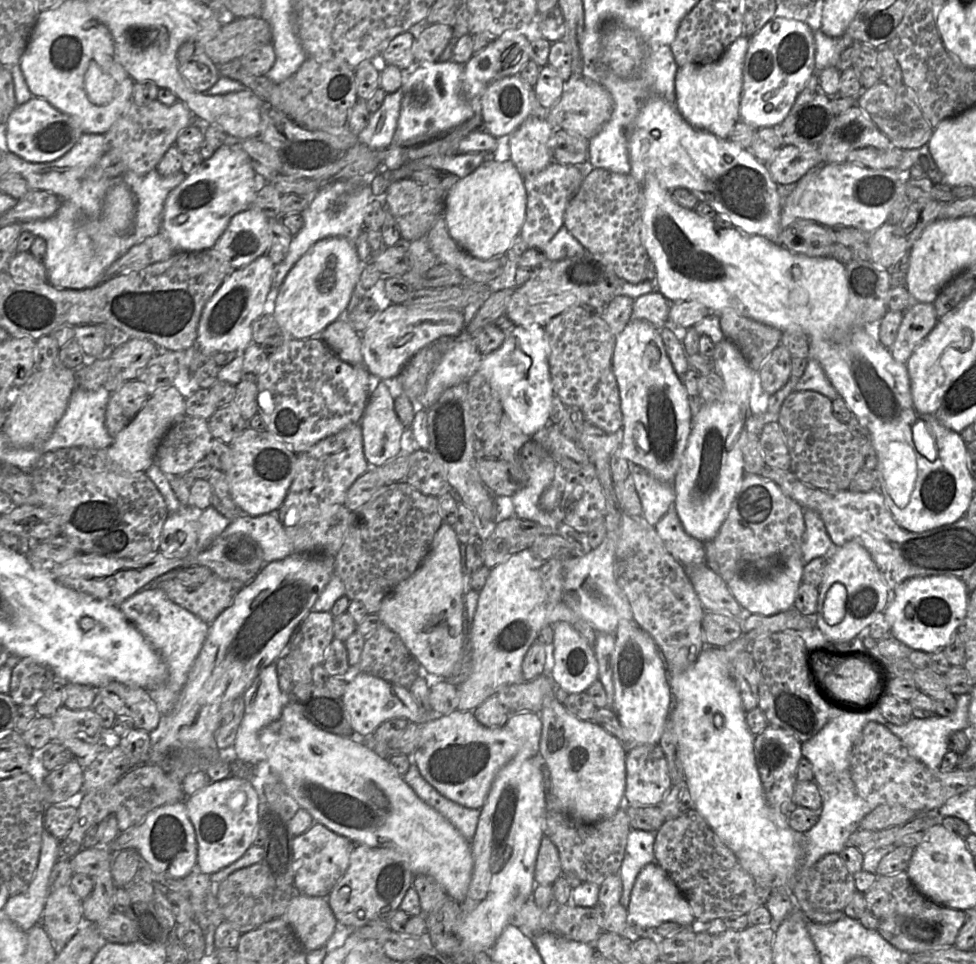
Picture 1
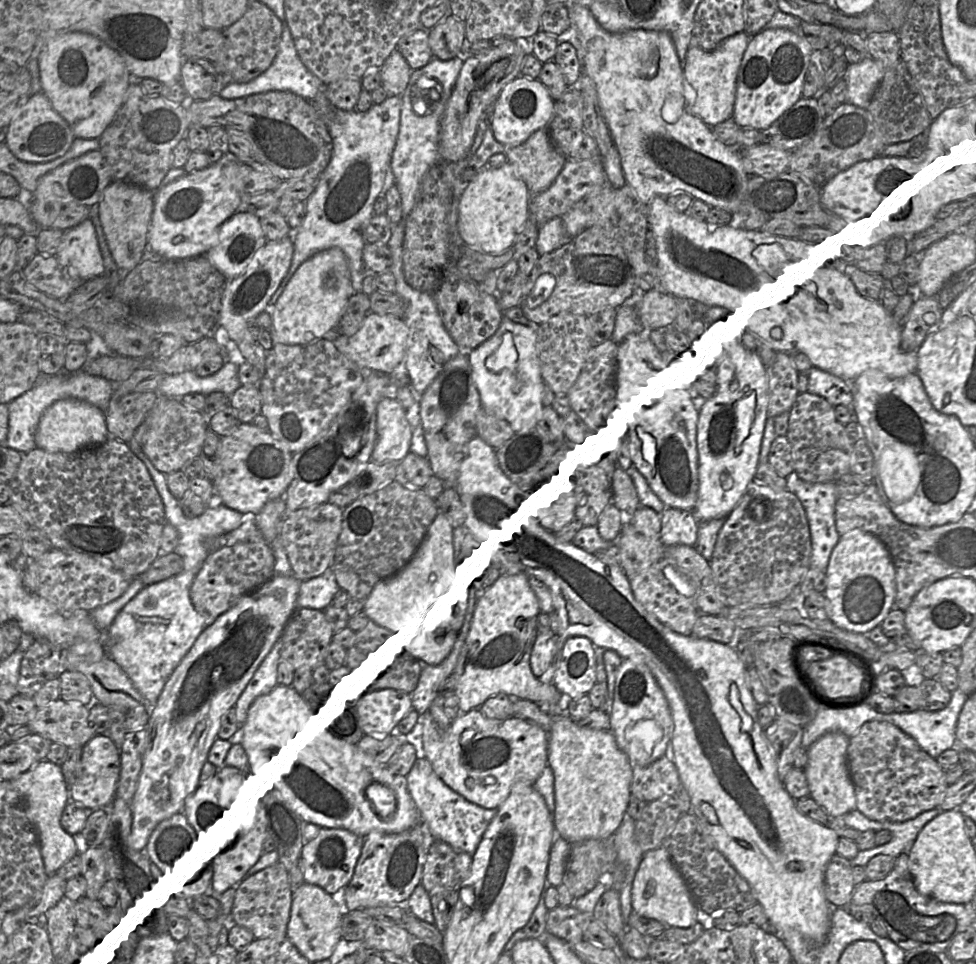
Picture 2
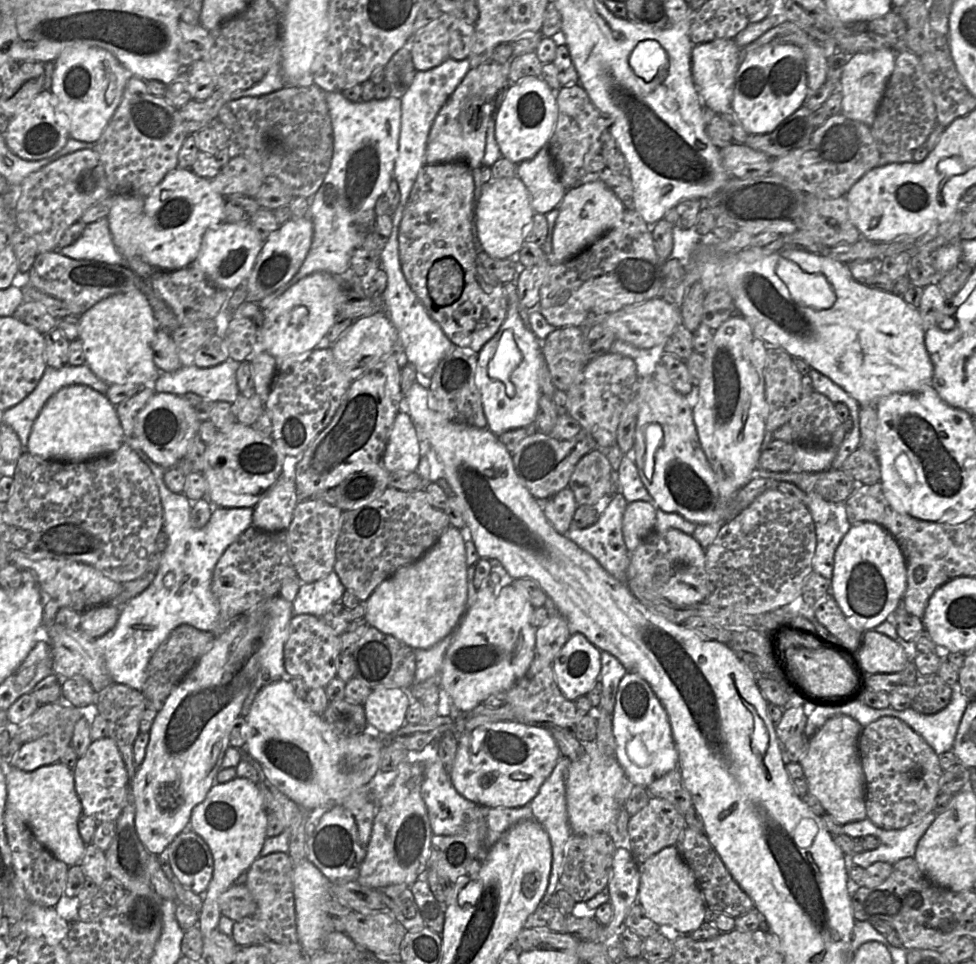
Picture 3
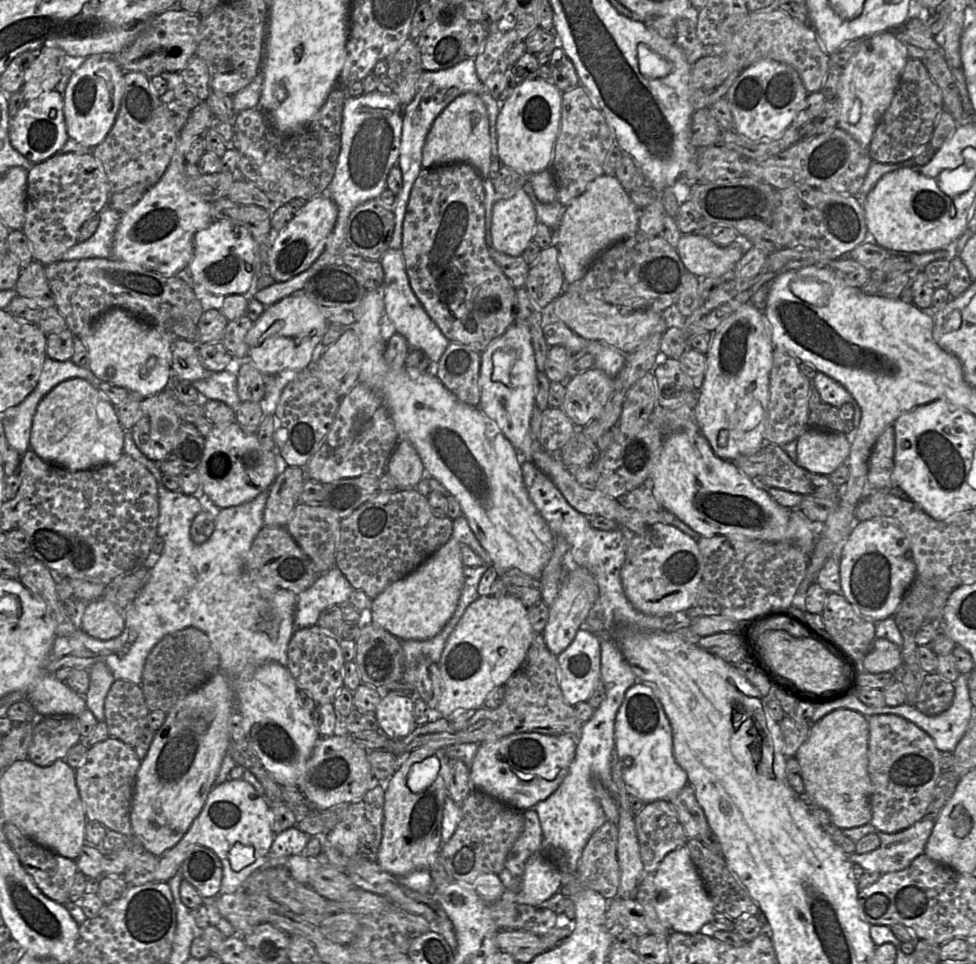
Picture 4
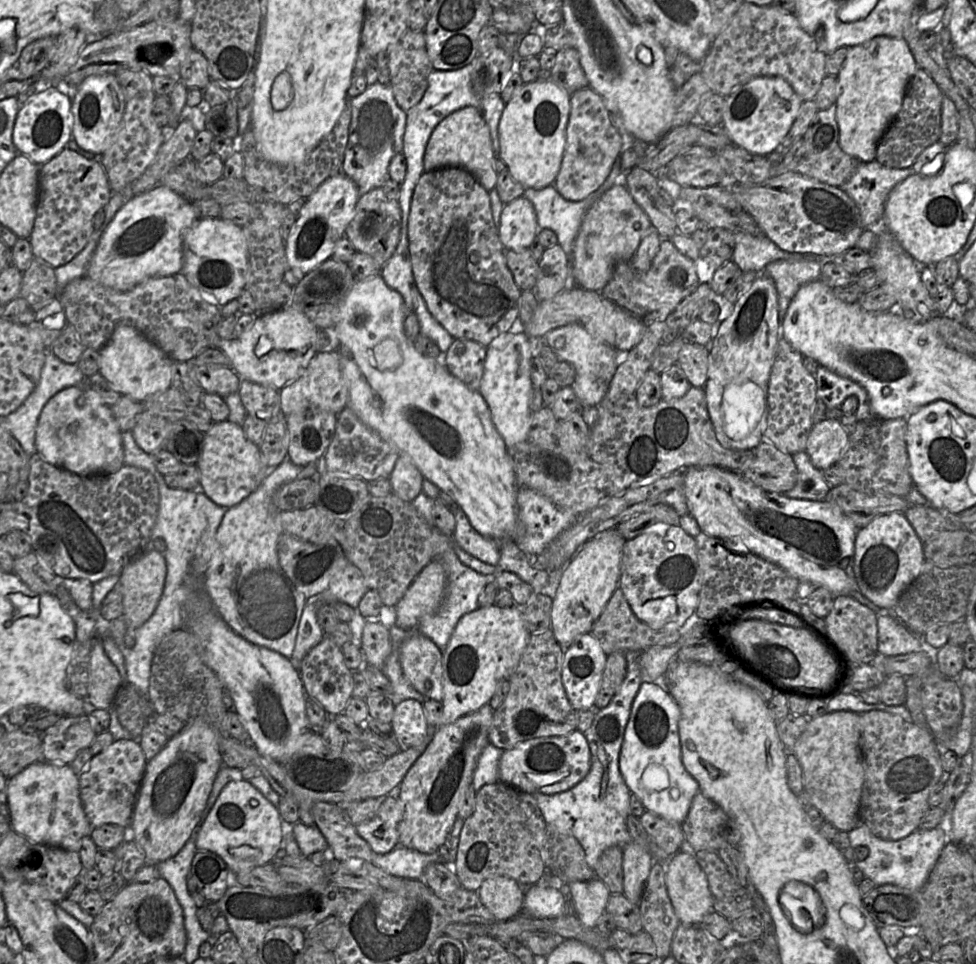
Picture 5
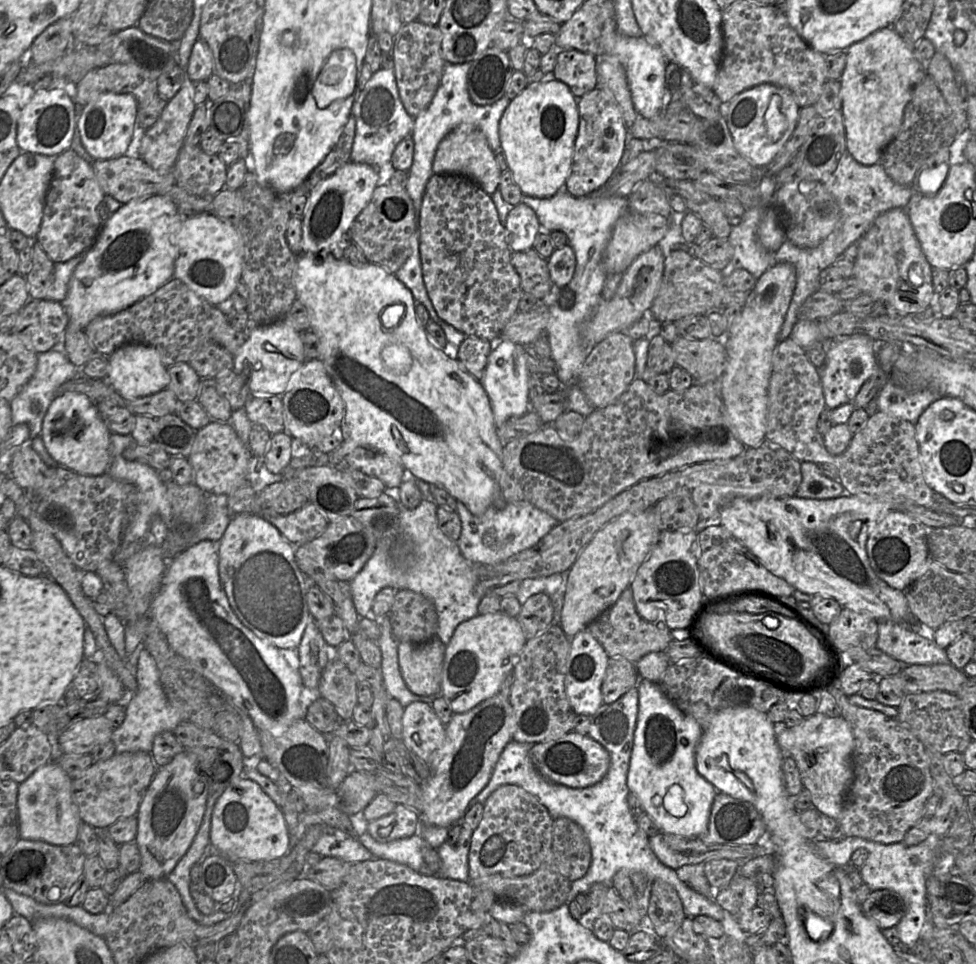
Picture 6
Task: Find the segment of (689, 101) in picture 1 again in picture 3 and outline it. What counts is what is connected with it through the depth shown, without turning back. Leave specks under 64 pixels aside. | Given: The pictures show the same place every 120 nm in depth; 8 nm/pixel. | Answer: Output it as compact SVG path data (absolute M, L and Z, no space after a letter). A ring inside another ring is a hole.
M717 39L693 47L691 54L692 76L705 109L719 115L732 109L736 73L740 65L740 51L741 48L734 39Z

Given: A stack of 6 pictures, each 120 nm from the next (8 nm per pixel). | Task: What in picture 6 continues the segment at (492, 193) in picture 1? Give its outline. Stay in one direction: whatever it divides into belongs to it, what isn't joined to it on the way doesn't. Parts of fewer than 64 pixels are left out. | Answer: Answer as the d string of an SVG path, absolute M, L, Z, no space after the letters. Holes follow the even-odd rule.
M526 204L513 206L509 211L504 225L506 231L506 242L512 252L523 252L533 248L538 234L542 231L535 212Z

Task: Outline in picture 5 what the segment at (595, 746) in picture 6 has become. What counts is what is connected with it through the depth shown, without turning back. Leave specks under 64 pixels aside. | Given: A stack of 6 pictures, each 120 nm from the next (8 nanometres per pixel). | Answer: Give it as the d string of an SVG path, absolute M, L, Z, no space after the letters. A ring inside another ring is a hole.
M579 729L565 736L540 737L504 750L499 761L499 782L520 791L547 795L566 791L589 773L591 752L584 732Z

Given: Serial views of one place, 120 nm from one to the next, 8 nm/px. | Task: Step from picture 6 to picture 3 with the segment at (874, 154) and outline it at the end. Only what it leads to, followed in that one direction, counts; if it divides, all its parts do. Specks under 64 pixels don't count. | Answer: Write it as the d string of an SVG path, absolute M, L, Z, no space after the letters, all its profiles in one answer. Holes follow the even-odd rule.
M891 48L864 51L848 57L840 78L841 113L845 117L862 122L869 127L873 125L877 108L893 72L895 59L896 52Z

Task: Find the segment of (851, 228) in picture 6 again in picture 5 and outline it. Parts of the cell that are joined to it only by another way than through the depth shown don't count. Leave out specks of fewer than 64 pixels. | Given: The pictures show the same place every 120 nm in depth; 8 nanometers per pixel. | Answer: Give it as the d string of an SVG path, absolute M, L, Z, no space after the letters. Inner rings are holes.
M858 162L857 168L841 188L856 204L862 226L876 235L886 229L883 221L886 200L892 189L914 174L912 166L888 168L877 162ZM815 257L802 260L777 260L766 265L759 275L770 277L778 294L779 320L782 322L788 306L805 284L820 279L822 263Z

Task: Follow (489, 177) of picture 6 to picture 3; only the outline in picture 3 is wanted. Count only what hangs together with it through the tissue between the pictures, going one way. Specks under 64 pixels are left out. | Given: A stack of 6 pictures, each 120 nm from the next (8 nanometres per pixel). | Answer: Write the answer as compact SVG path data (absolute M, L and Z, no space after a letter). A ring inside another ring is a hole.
M488 62L473 67L436 116L427 141L426 164L462 161L471 169L481 168L486 132L497 95L508 85L507 66Z

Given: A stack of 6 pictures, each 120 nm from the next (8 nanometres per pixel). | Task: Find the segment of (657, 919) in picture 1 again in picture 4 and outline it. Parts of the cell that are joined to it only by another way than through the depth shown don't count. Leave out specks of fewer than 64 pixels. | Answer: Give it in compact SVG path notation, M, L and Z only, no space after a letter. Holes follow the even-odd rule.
M685 845L671 851L664 857L654 872L654 884L656 889L654 908L659 920L670 932L699 933L715 913L703 880Z

